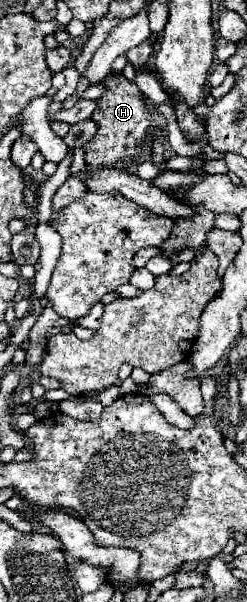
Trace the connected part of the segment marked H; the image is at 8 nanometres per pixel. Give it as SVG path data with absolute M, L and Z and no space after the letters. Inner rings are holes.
M109 70L109 76L105 76L101 84L105 86L105 92L101 98L97 98L99 108L91 116L91 120L97 124L97 132L93 140L83 146L85 164L115 166L125 158L137 158L143 154L143 142L151 132L151 110L147 100L143 100L143 94L139 94L137 84L127 82L121 72Z

